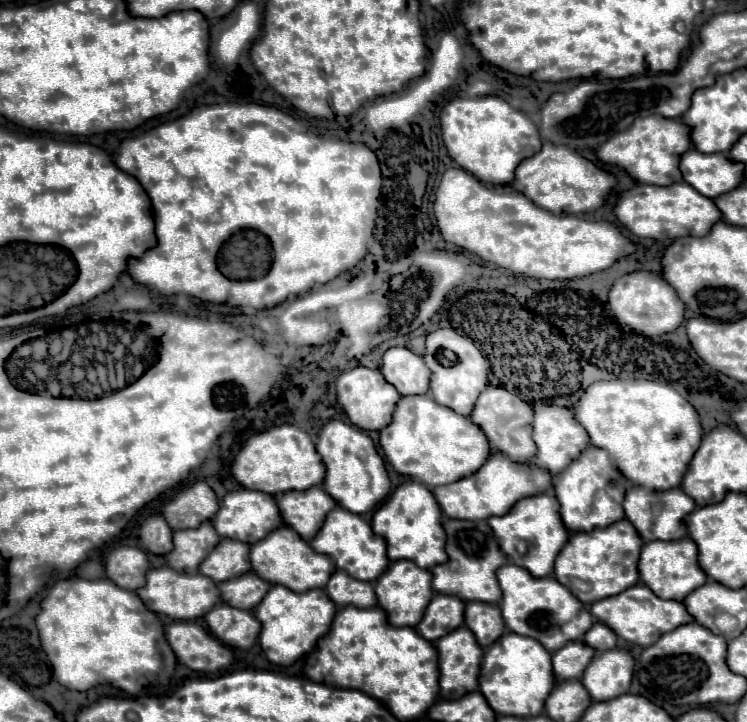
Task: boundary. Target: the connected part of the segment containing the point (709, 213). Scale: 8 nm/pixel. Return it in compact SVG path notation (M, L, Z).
M676 182L670 186L636 184L634 188L618 194L614 216L638 238L666 240L680 236L706 236L710 228L720 220L720 210L710 198L698 194L686 182Z

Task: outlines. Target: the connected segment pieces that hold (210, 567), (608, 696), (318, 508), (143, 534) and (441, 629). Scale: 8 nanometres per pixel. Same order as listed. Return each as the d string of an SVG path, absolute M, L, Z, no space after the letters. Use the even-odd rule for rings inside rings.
M222 538L218 542L218 546L200 562L198 570L200 570L200 574L208 576L216 584L226 582L226 580L246 574L250 570L248 550L250 550L250 546L244 542Z
M614 648L592 658L582 676L582 684L594 702L608 702L628 692L632 670L634 658L626 650Z
M318 486L282 492L276 496L276 504L280 508L282 522L306 542L316 536L326 514L336 506L336 502Z
M160 514L148 516L140 526L140 546L152 554L168 554L172 550L172 528Z
M436 594L426 606L424 616L416 626L416 630L424 640L434 642L450 634L458 626L462 626L462 622L464 622L464 602L456 596Z

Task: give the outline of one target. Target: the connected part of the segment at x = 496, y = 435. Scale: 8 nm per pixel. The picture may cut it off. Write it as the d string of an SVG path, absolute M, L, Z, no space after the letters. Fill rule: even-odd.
M488 386L478 396L476 408L470 414L470 420L486 434L492 452L500 452L500 454L508 456L508 460L522 462L522 464L528 462L530 458L534 458L534 454L536 454L536 446L532 440L532 418L534 418L534 412L532 412L530 404L526 404L522 398L518 398L514 392L508 392L502 386L498 386L498 388Z

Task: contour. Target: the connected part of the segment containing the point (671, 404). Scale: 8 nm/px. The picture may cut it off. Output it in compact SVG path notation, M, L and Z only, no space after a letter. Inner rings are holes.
M654 380L594 382L572 406L574 418L590 436L590 444L608 452L612 466L646 492L680 486L686 466L700 446L698 412L672 386Z

